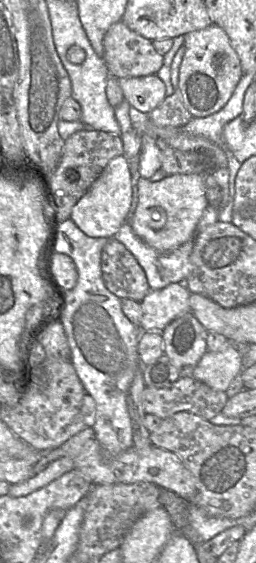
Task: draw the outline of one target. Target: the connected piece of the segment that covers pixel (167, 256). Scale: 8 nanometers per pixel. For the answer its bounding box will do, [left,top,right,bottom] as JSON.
[114,222,194,290]

